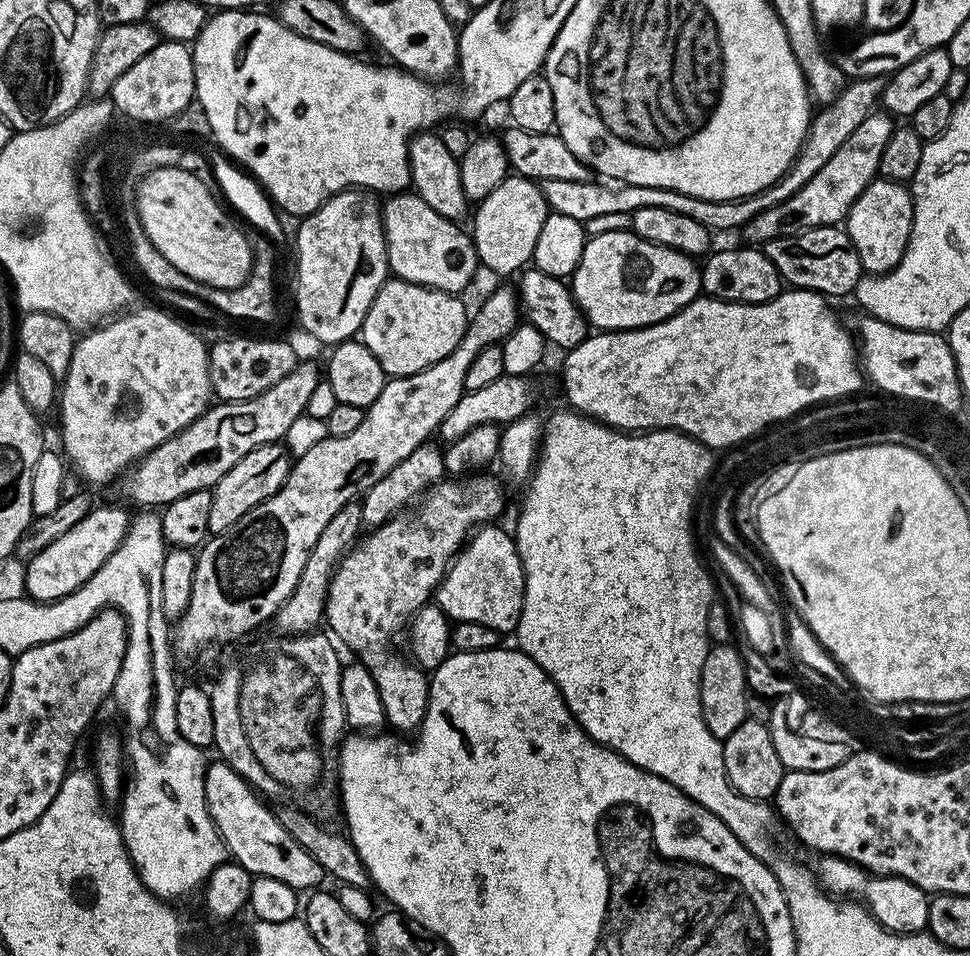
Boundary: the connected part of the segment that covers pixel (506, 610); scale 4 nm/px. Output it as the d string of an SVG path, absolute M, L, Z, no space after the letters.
M481 526L472 533L445 571L440 587L434 593L434 600L449 621L481 624L492 628L498 634L504 634L508 631L511 633L519 625L520 613L524 611L524 564L516 549L515 539L496 527Z

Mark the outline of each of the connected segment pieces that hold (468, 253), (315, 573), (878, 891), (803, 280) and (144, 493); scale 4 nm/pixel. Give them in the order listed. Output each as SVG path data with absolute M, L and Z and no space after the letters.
M405 190L389 195L382 204L384 217L384 238L388 242L388 267L393 277L407 284L421 284L423 288L436 288L439 292L463 293L463 288L472 280L472 275L478 269L476 246L467 231L459 227L457 221L448 220L438 210L430 210L421 196L415 191Z
M355 501L348 503L326 524L326 528L319 535L315 548L310 552L306 560L306 566L302 570L302 578L299 580L293 594L279 609L274 617L274 624L287 635L297 635L313 631L318 622L321 623L324 617L325 599L328 597L329 582L332 575L347 555L349 550L357 543L355 542L363 520L359 514L359 507Z
M821 855L817 860L820 861L814 865L814 875L825 892L836 898L859 898L874 919L890 932L922 932L927 929L930 896L914 886L914 882L906 882L897 876L871 875L841 856Z
M843 227L807 228L793 236L774 238L763 245L762 251L778 270L781 281L792 288L804 288L808 292L819 292L825 297L844 296L855 293L862 269L858 250Z
M300 362L294 370L290 370L290 374L286 374L286 378L282 378L282 382L274 382L270 390L254 398L220 402L209 407L208 411L202 413L193 424L183 428L177 436L171 436L166 442L162 442L154 451L149 452L143 460L139 461L127 473L126 478L119 481L121 494L129 496L136 504L167 506L186 494L194 494L203 488L214 489L226 472L242 461L246 454L267 444L283 441L287 437L290 426L294 426L295 420L307 413L310 394L314 394L314 386L317 382L315 366Z

